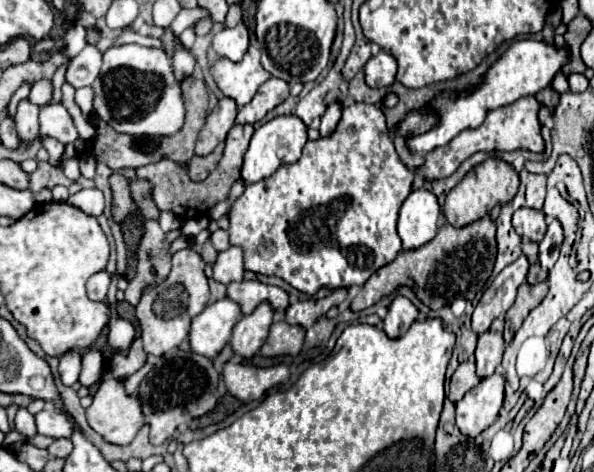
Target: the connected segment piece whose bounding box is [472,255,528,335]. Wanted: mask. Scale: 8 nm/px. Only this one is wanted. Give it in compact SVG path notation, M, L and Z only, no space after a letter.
M522 255L514 263L504 267L500 275L492 281L492 285L484 291L482 299L478 301L472 313L472 329L478 335L488 331L490 323L512 307L518 287L526 281L526 273L528 273L528 259Z

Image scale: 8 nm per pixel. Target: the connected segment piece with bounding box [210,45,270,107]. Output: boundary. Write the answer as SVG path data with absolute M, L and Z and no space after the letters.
M254 45L248 47L242 61L234 63L226 57L220 57L216 63L210 65L210 73L218 85L218 89L226 95L236 99L238 107L246 105L258 91L258 87L270 79L270 73L260 65L260 49Z

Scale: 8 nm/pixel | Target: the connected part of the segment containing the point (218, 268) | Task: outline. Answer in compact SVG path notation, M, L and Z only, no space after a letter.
M230 247L218 253L214 263L214 279L228 285L232 281L242 281L244 277L244 251L240 247Z

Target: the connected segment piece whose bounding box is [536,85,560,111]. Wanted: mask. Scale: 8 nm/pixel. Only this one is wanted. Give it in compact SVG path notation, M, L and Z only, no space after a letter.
M548 85L546 89L542 89L542 91L536 95L536 99L538 99L540 103L544 103L550 111L554 111L554 109L556 109L556 103L558 103L558 99L560 99L560 93L556 93L556 91Z

